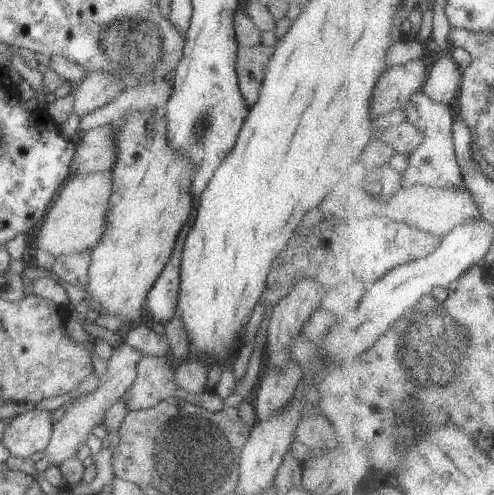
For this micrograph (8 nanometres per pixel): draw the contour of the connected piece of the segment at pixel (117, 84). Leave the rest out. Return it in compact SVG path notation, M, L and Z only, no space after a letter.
M91 72L79 82L73 92L73 113L81 118L113 100L124 89L119 76L113 76L109 72Z

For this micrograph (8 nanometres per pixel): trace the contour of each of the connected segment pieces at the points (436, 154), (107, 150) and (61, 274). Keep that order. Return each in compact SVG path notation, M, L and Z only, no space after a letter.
M425 89L415 92L407 102L404 111L408 122L411 122L419 132L423 132L421 146L409 155L409 164L402 174L401 184L425 185L437 188L465 187L461 166L457 162L455 143L453 140L453 116L455 109L451 103L439 103L431 100Z
M111 125L91 128L78 134L75 140L77 146L74 146L73 160L69 164L69 176L111 171L117 154Z
M81 250L73 254L55 256L51 272L60 282L85 289L87 286L87 268L89 268L90 251Z

